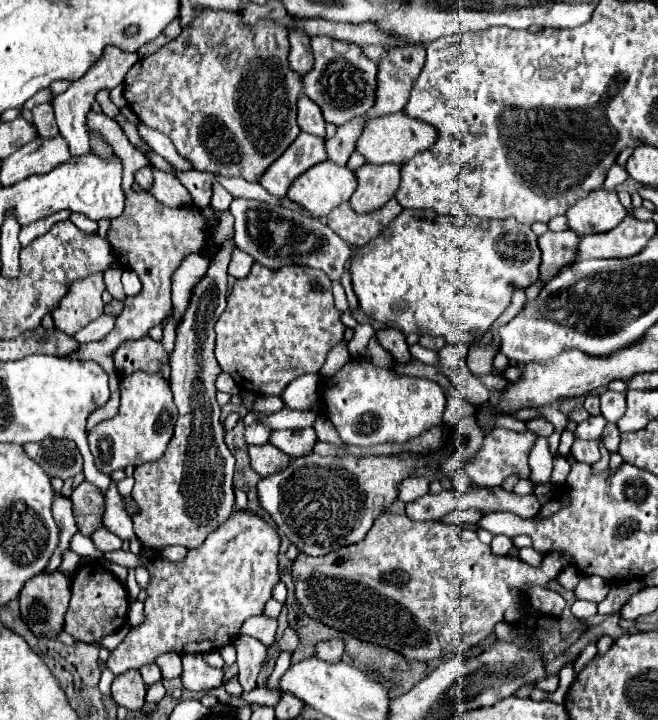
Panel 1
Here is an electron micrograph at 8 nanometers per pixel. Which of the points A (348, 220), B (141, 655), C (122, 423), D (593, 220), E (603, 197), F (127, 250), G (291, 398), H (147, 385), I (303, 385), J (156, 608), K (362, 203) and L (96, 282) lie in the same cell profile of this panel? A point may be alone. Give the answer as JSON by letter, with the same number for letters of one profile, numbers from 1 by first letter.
{"A":1,"B":2,"C":3,"D":4,"E":4,"F":5,"G":6,"H":3,"I":6,"J":2,"K":7,"L":8}

